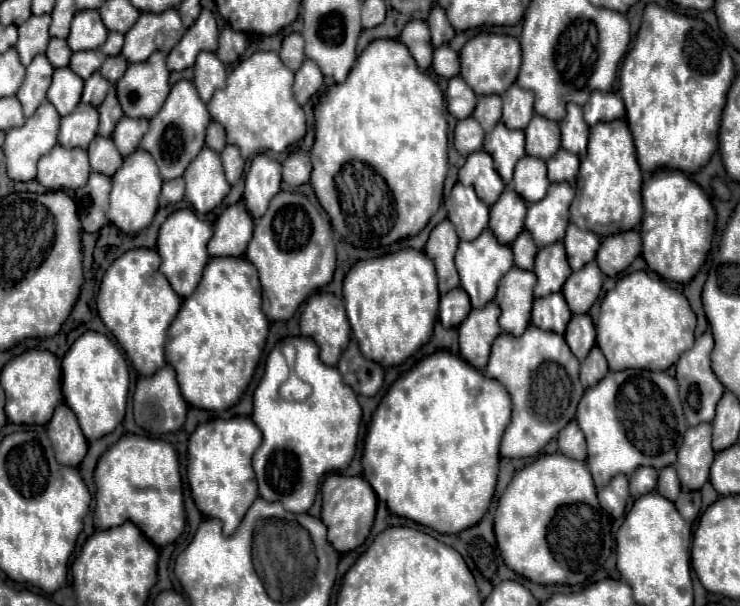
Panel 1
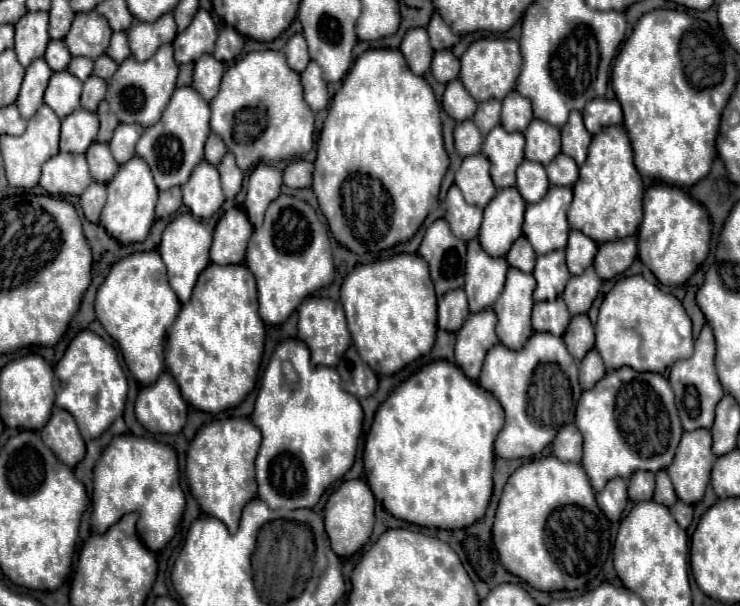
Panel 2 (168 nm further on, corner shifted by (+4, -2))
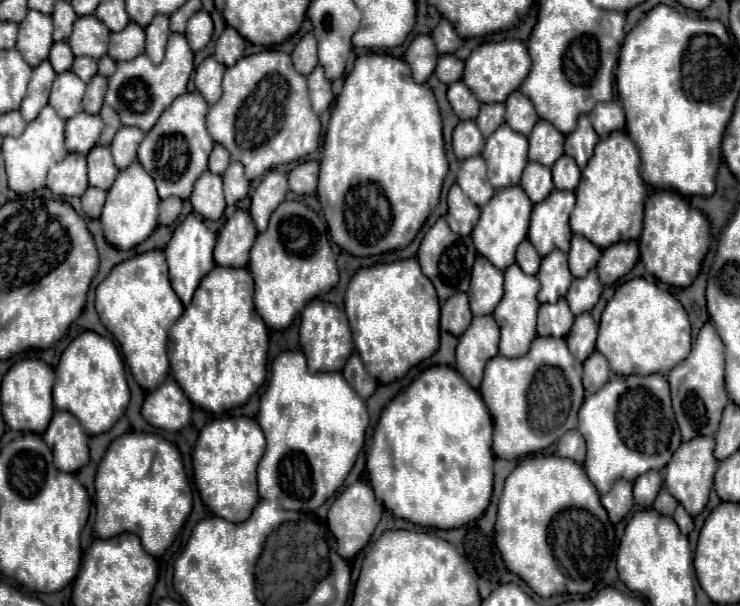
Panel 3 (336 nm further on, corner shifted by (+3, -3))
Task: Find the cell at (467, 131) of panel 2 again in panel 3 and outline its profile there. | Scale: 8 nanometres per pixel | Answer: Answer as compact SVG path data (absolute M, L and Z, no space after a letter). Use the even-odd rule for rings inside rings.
M464 120L454 128L454 142L452 142L454 154L464 160L470 156L478 156L484 148L484 136L476 128L474 120Z

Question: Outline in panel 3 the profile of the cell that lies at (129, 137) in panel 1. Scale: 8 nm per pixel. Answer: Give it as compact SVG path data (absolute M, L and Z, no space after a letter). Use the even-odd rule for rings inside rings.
M122 126L116 132L116 136L110 144L110 150L112 150L114 162L120 170L124 170L128 164L132 164L136 160L136 150L140 146L140 140L144 140L144 132L140 128Z

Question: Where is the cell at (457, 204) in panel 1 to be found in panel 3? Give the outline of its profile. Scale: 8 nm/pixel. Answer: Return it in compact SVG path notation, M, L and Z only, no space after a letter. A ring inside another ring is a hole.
M454 184L450 188L447 195L448 211L446 220L452 232L460 234L460 236L470 236L472 228L476 226L476 220L480 218L480 208L476 204L472 204L468 200L468 196L464 196L464 192L460 190L458 184Z

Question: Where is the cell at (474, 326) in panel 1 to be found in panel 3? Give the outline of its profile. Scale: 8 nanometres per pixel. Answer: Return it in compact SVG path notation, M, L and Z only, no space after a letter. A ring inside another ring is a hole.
M474 316L468 332L456 346L456 370L472 384L480 386L486 362L498 354L498 324L492 316Z

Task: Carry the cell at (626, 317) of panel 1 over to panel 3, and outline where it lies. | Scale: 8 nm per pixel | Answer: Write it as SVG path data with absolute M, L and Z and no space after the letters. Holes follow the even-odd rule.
M644 278L624 282L606 304L600 320L596 350L606 356L618 376L668 374L690 352L690 320L684 306L660 286Z

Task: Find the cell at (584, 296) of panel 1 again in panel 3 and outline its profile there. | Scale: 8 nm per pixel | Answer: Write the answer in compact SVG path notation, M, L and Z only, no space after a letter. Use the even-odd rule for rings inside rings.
M596 270L588 272L588 276L584 276L584 278L574 278L570 284L568 296L566 296L566 300L572 308L572 314L578 316L582 312L590 312L594 308L594 304L598 302L600 292L602 292L602 284L596 276Z

